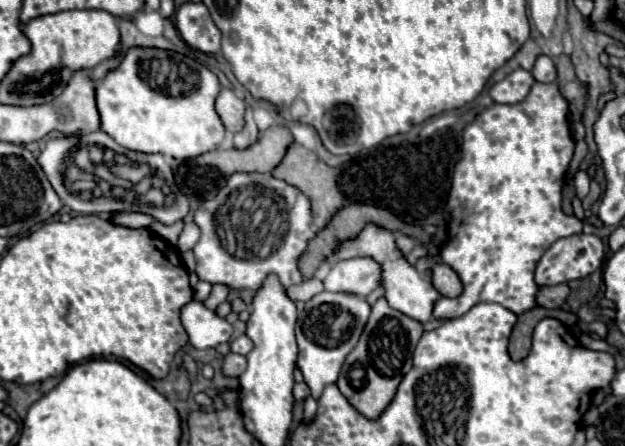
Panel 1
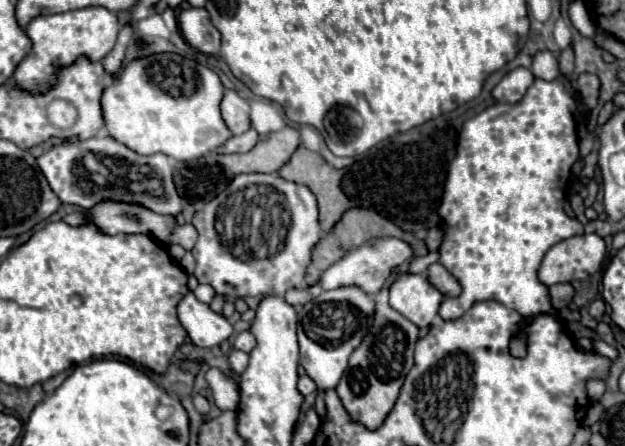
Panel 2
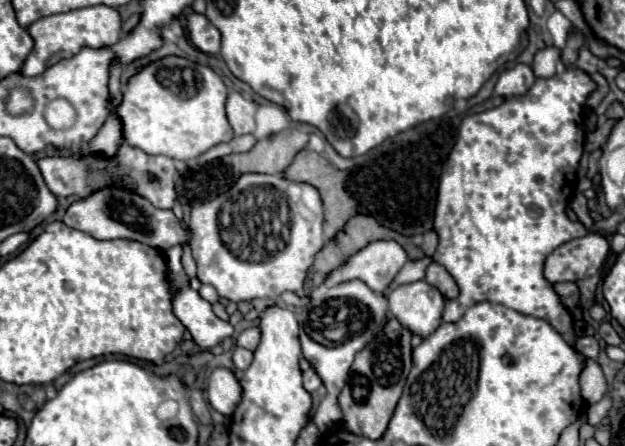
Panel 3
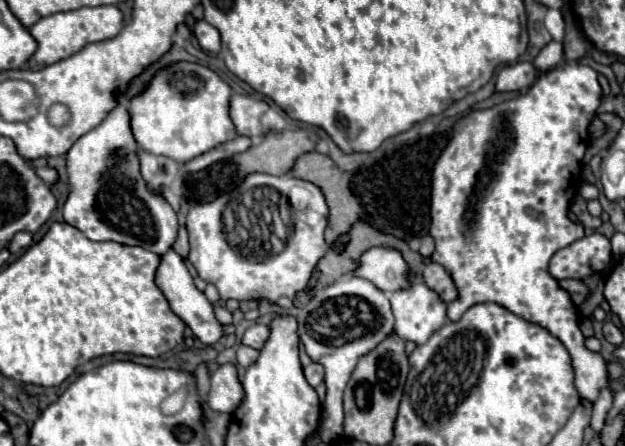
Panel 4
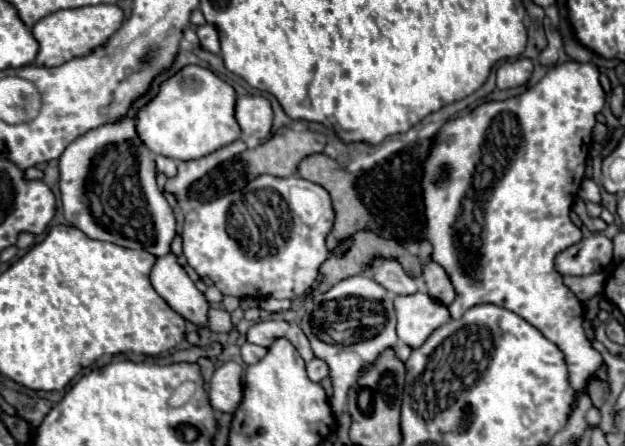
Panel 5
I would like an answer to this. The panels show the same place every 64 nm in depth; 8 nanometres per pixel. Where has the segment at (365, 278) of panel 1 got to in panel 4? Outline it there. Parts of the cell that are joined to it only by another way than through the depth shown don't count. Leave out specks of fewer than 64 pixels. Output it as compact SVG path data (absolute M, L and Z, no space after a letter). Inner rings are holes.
M374 246L360 256L358 266L354 272L350 272L350 276L366 278L382 292L394 292L410 286L406 280L406 272L408 264L400 250L388 246Z

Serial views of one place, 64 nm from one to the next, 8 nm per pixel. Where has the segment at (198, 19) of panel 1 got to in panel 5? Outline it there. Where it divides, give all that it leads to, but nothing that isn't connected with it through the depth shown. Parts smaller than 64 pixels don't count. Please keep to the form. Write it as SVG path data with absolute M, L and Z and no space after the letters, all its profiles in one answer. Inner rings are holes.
M210 24L198 26L196 34L198 34L200 44L202 44L204 50L208 50L212 54L220 54L220 40L218 40L218 32L216 32L214 26L210 26Z

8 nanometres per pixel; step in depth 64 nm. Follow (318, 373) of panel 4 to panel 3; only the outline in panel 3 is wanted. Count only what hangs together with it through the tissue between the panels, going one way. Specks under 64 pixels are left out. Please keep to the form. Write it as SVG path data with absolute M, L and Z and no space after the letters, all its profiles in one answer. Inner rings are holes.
M306 370L304 374L302 374L302 378L304 378L304 388L308 390L308 392L314 392L314 390L318 390L320 388L320 378L316 376L316 372L314 370Z

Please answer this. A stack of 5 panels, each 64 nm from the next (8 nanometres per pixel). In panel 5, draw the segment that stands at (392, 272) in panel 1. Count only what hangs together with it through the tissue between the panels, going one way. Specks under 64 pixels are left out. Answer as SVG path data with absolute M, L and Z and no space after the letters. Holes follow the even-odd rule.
M424 292L396 296L394 304L398 316L398 326L396 326L398 338L412 348L422 346L436 328L450 322L448 308L432 300Z

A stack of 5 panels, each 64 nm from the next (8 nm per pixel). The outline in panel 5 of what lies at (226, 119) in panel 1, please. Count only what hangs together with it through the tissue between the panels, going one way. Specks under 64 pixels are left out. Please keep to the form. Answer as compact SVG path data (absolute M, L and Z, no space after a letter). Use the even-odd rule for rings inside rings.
M240 96L236 100L236 122L242 134L266 140L272 128L272 108L264 96Z

